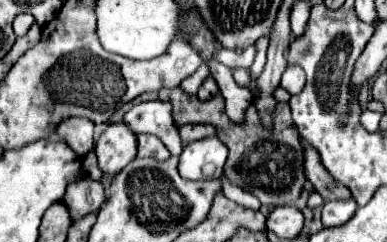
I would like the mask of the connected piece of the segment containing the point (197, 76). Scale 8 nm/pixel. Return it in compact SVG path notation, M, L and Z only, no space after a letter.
M202 65L194 75L190 75L188 79L184 79L182 83L180 83L180 89L184 91L184 93L192 93L192 95L196 95L196 91L198 91L198 87L200 87L200 83L206 79L210 75L210 71L208 71L208 65Z

